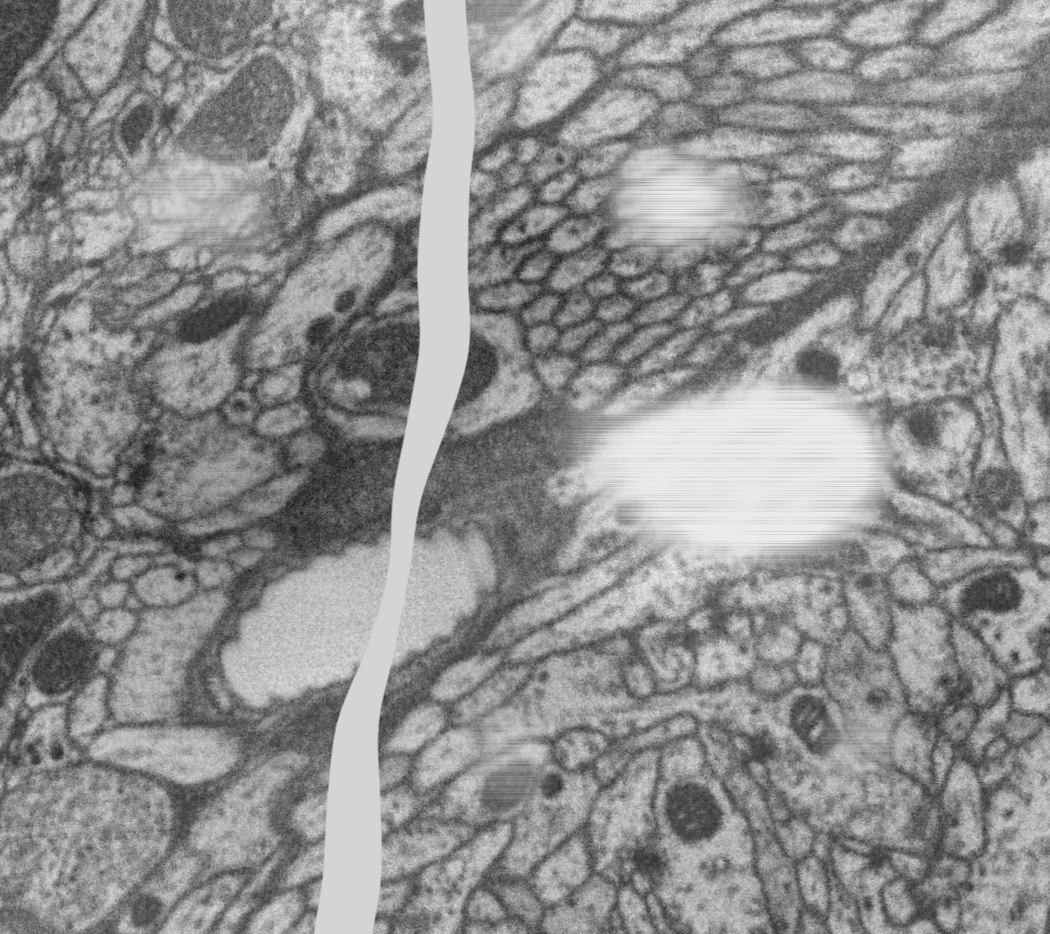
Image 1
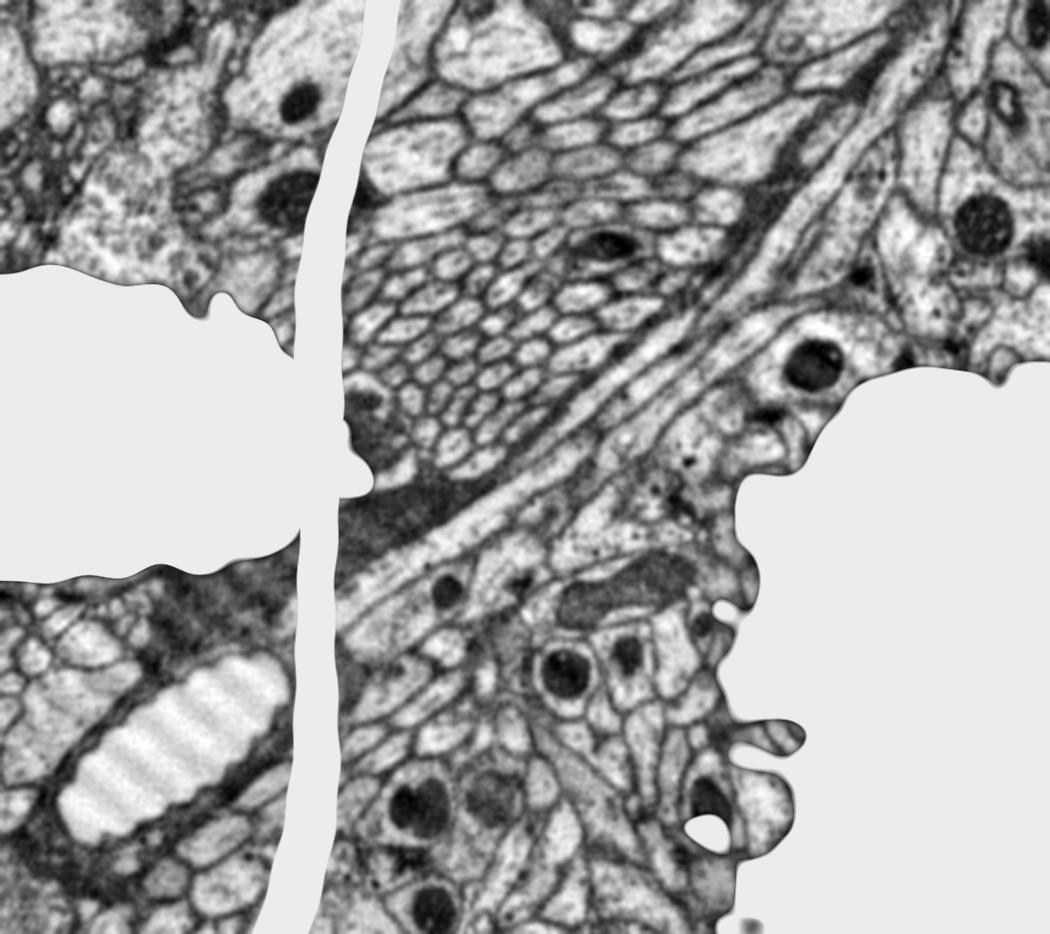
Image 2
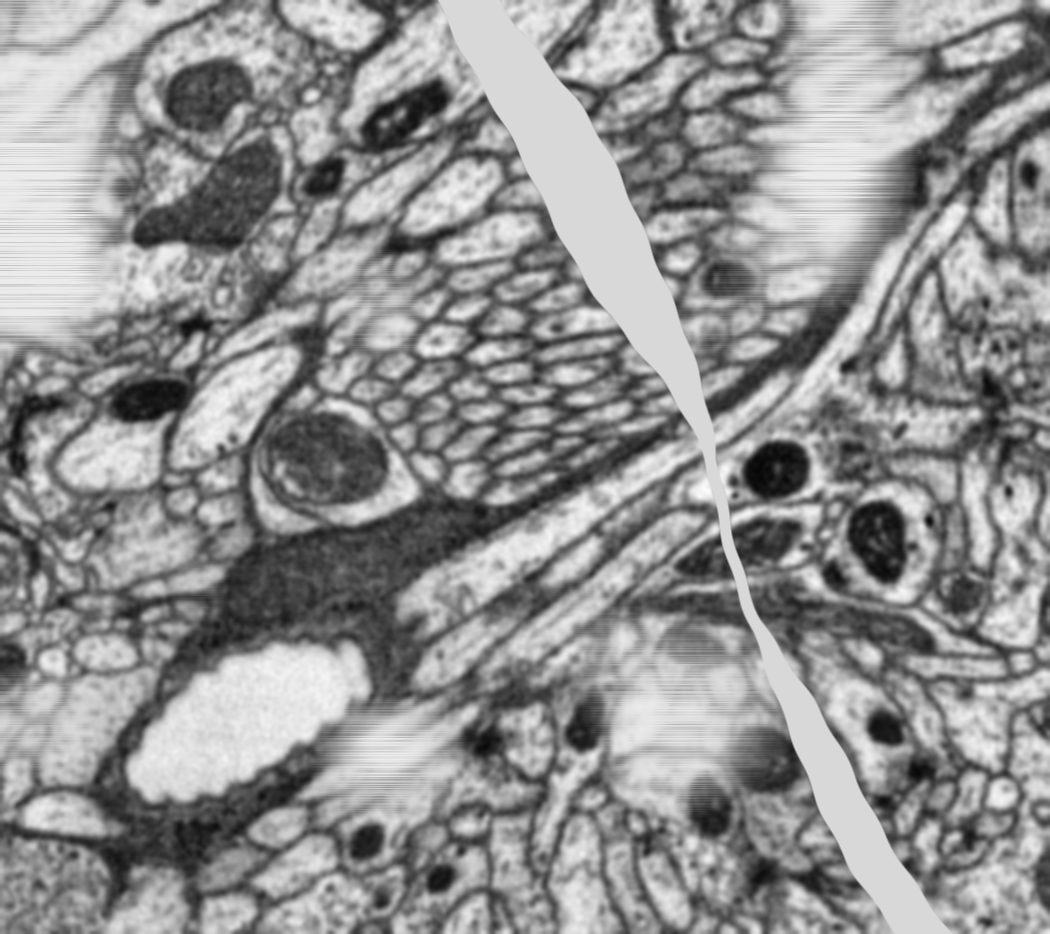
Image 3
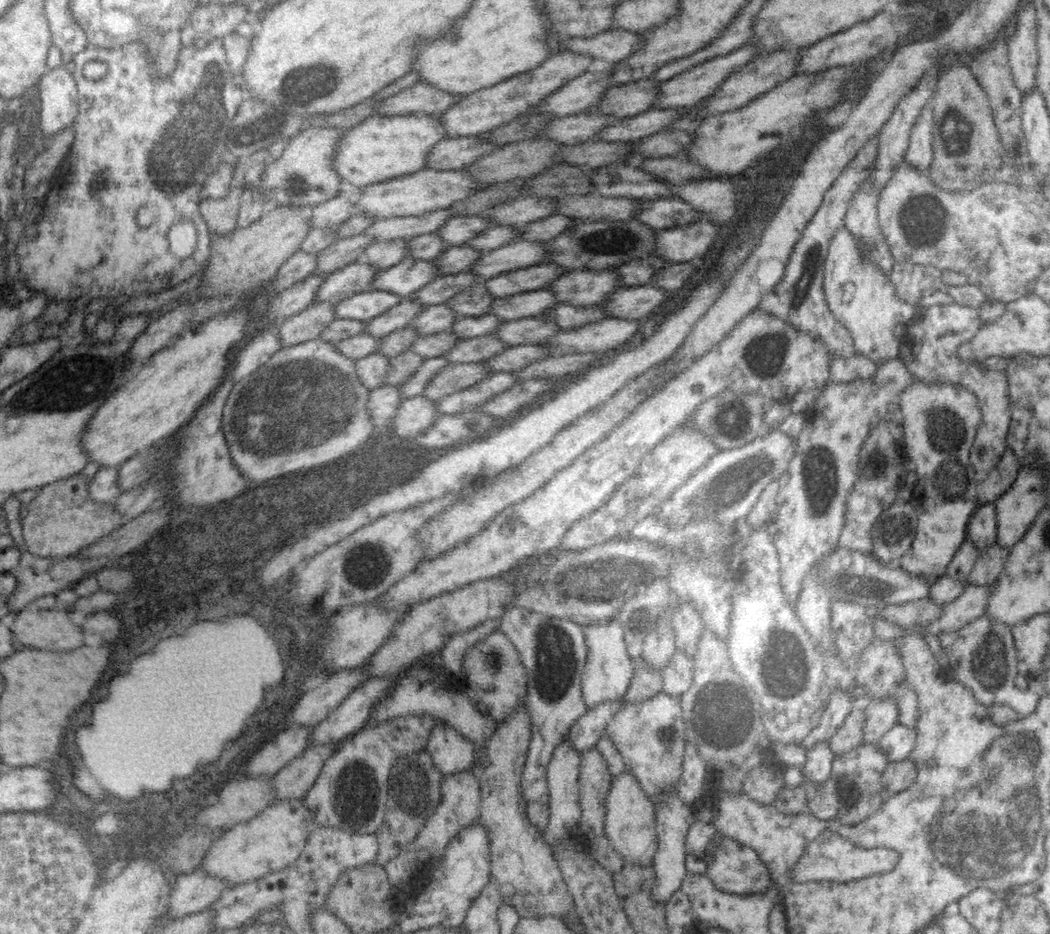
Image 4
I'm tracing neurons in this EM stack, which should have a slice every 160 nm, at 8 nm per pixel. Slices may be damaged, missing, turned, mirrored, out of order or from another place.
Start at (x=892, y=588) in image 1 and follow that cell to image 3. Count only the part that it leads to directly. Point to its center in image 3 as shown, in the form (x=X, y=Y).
(x=869, y=655)

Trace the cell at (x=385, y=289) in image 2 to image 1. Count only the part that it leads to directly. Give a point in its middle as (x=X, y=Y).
(x=556, y=190)

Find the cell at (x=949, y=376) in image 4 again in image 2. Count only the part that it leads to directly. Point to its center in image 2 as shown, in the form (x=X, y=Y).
(x=1041, y=330)

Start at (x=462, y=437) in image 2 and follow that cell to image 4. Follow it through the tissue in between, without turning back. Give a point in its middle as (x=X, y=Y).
(x=415, y=416)

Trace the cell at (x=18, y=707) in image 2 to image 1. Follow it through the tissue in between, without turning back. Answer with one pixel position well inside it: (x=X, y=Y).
(x=113, y=628)

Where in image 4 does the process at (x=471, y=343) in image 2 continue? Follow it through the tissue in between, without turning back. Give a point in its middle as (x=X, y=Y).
(x=436, y=320)

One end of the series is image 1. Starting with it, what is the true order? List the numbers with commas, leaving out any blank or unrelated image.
1, 3, 4, 2

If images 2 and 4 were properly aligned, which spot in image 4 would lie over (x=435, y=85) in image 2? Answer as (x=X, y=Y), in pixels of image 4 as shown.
(x=377, y=85)

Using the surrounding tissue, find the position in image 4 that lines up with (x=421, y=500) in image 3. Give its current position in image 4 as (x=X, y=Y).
(x=396, y=437)

